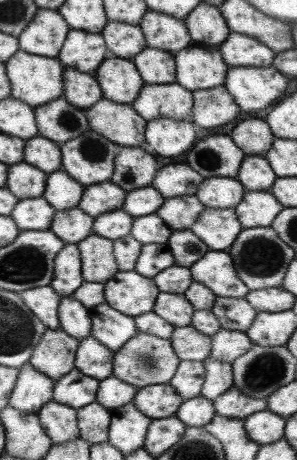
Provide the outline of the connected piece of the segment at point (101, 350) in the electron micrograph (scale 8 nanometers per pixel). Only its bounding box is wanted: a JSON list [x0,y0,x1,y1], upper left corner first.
[73,335,113,381]

